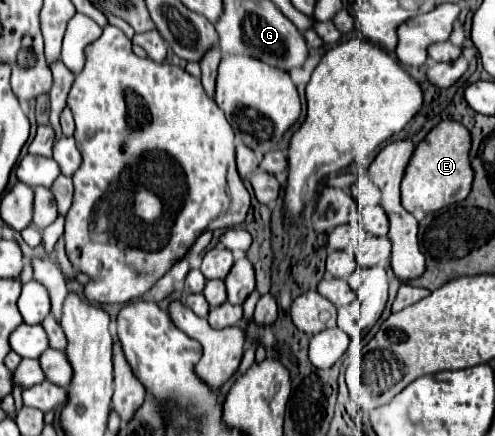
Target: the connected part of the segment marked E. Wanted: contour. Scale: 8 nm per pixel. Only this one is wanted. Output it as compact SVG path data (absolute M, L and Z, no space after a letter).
M444 120L436 124L422 142L416 144L414 154L406 166L400 194L402 206L408 212L422 210L422 212L436 212L444 206L464 200L470 194L474 172L470 168L470 132L454 120Z

